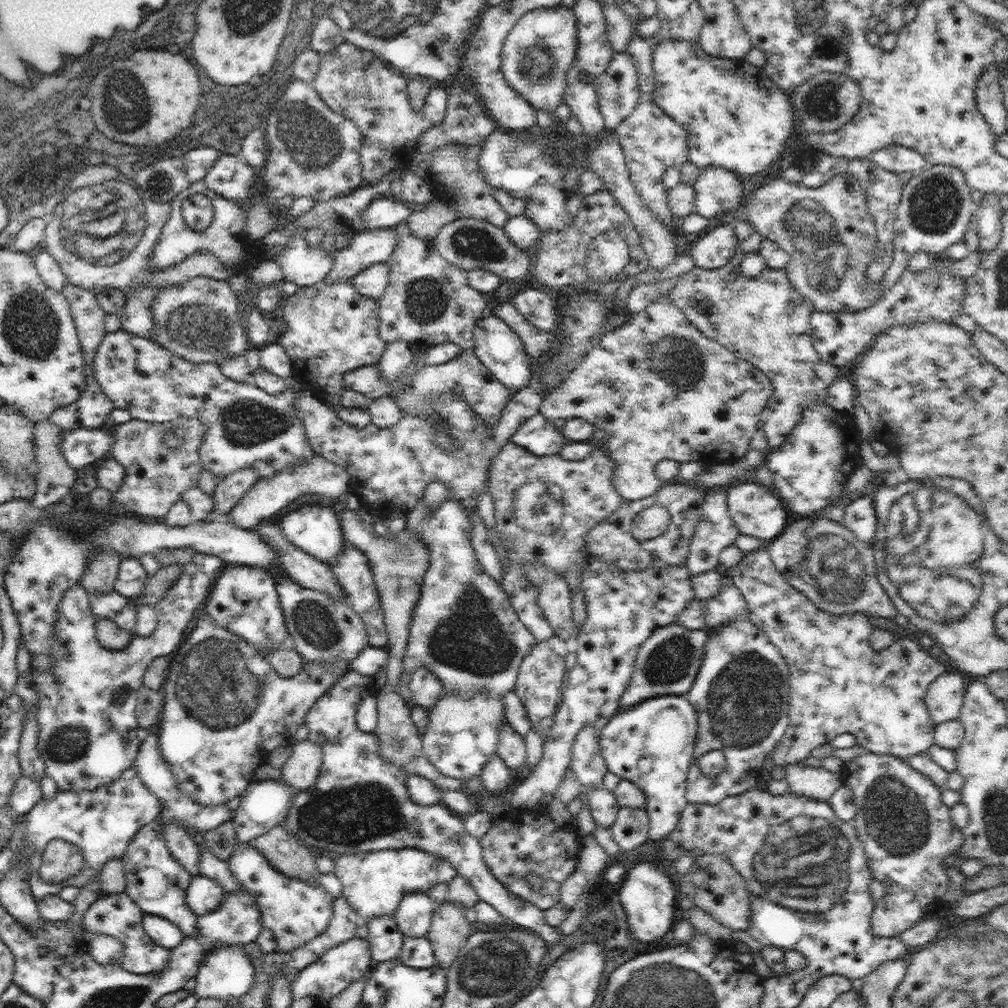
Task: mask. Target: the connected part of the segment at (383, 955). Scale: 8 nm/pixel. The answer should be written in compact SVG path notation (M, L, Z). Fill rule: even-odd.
M393 914L377 916L364 922L368 927L371 957L378 962L394 960L403 947L403 932L398 928Z

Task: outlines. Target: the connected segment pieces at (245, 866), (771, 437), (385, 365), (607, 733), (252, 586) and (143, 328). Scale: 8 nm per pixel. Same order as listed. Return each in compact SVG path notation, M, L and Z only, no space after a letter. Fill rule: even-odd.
M238 842L235 852L230 855L227 863L235 879L238 880L237 883L240 883L245 888L245 892L256 899L258 908L262 912L263 926L269 928L277 940L276 951L289 953L291 950L305 945L305 942L320 936L326 930L333 917L333 897L318 881L304 882L302 879L286 876L276 870L260 850L242 842Z
M753 232L746 240L739 241L733 257L728 264L720 268L705 269L695 266L690 272L678 278L668 296L682 310L686 318L703 335L706 335L706 338L719 342L738 358L747 360L771 380L774 390L766 403L766 408L762 411L759 422L759 428L765 434L767 446L771 450L786 440L794 425L802 418L802 411L809 409L816 401L825 401L827 388L836 382L840 370L838 366L822 360L814 348L810 336L810 321L814 307L790 284L785 270L766 266L756 278L740 275L740 263L746 254L759 252L762 239L760 232Z
M398 339L387 343L384 352L380 357L378 366L380 367L385 381L395 381L399 379L409 362L413 359L408 341Z
M668 694L646 699L636 706L617 711L608 724L598 732L600 754L604 758L606 768L621 779L636 784L646 795L647 803L644 809L649 816L649 840L664 840L678 825L682 809L688 804L685 788L690 764L694 759L697 718L698 713L688 701L687 694Z
M236 566L226 568L218 577L214 588L205 603L205 611L212 616L216 625L246 639L262 655L284 647L284 638L288 636L279 594L274 578L265 568L257 566Z
M138 286L130 293L123 309L117 313L121 328L132 335L152 339L155 332L153 304L157 296L157 286Z

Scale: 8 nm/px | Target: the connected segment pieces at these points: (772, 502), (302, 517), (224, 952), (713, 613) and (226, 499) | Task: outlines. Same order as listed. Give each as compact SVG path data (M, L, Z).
M740 483L727 490L727 507L739 534L755 536L765 545L776 538L788 525L788 510L784 510L780 497L774 496L764 484Z
M304 505L288 513L282 519L280 526L284 536L297 546L300 550L311 554L314 558L321 560L327 565L331 560L336 560L345 550L345 540L341 522L338 521L336 512L331 507L322 505Z
M219 944L207 952L205 959L201 962L198 974L195 976L195 995L200 998L219 998L219 1000L234 1000L243 997L250 990L254 982L254 965L250 962L250 956L244 951L244 944Z
M727 574L723 576L722 582L719 593L705 601L704 619L707 629L719 629L738 618L748 619L747 604L739 588Z
M241 468L234 474L223 478L211 494L213 496L213 510L211 516L217 517L229 512L238 504L238 501L246 494L246 491L259 479L255 468Z

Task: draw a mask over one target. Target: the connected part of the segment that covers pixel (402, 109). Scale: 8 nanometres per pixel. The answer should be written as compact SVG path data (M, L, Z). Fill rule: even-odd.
M347 41L322 54L319 71L311 85L334 112L358 125L362 134L360 160L365 183L377 183L384 175L410 166L422 133L438 126L446 116L447 86L434 87L426 97L423 111L416 112L409 99L407 79L386 66L372 51Z

